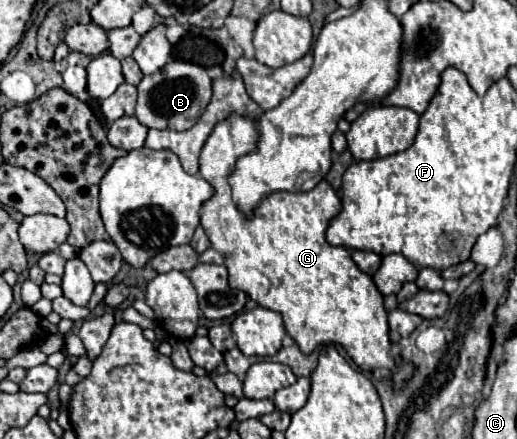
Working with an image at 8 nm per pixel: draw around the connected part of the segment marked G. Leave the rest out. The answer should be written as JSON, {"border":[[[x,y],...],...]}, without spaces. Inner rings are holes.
{"border":[[[229,115],[215,125],[199,157],[199,175],[215,189],[213,197],[201,205],[199,219],[201,227],[205,229],[211,241],[211,247],[219,251],[225,259],[225,267],[229,271],[229,285],[233,289],[245,291],[261,307],[281,313],[285,331],[305,355],[309,355],[319,343],[339,343],[363,371],[371,371],[377,367],[387,369],[391,373],[395,389],[399,389],[407,381],[407,375],[411,375],[411,367],[401,365],[399,357],[389,355],[391,341],[387,337],[387,311],[383,307],[383,295],[375,287],[373,279],[367,273],[359,271],[359,267],[355,267],[345,247],[331,247],[325,239],[327,225],[341,209],[341,201],[335,189],[323,179],[319,185],[313,187],[313,191],[271,193],[257,203],[257,207],[253,209],[253,217],[245,217],[245,213],[239,211],[233,203],[231,185],[227,179],[235,171],[235,161],[257,149],[257,139],[259,119]]]}

